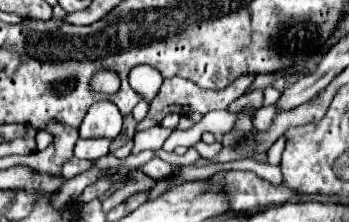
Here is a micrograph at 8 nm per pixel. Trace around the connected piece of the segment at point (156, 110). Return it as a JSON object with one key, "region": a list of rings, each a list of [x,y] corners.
{"region":[[[245,74],[245,76],[239,76],[233,84],[229,84],[227,88],[223,90],[203,90],[199,88],[197,84],[193,84],[191,80],[183,80],[183,78],[169,78],[163,82],[159,94],[153,98],[151,102],[151,108],[149,108],[149,114],[145,116],[145,120],[141,120],[137,124],[137,130],[147,130],[151,126],[157,126],[161,124],[161,120],[171,114],[171,112],[177,112],[177,114],[183,114],[183,110],[189,110],[189,112],[201,112],[201,114],[207,114],[207,110],[217,110],[217,108],[229,108],[229,104],[237,98],[241,98],[247,88],[251,86],[251,82],[255,80],[255,74]]]}

